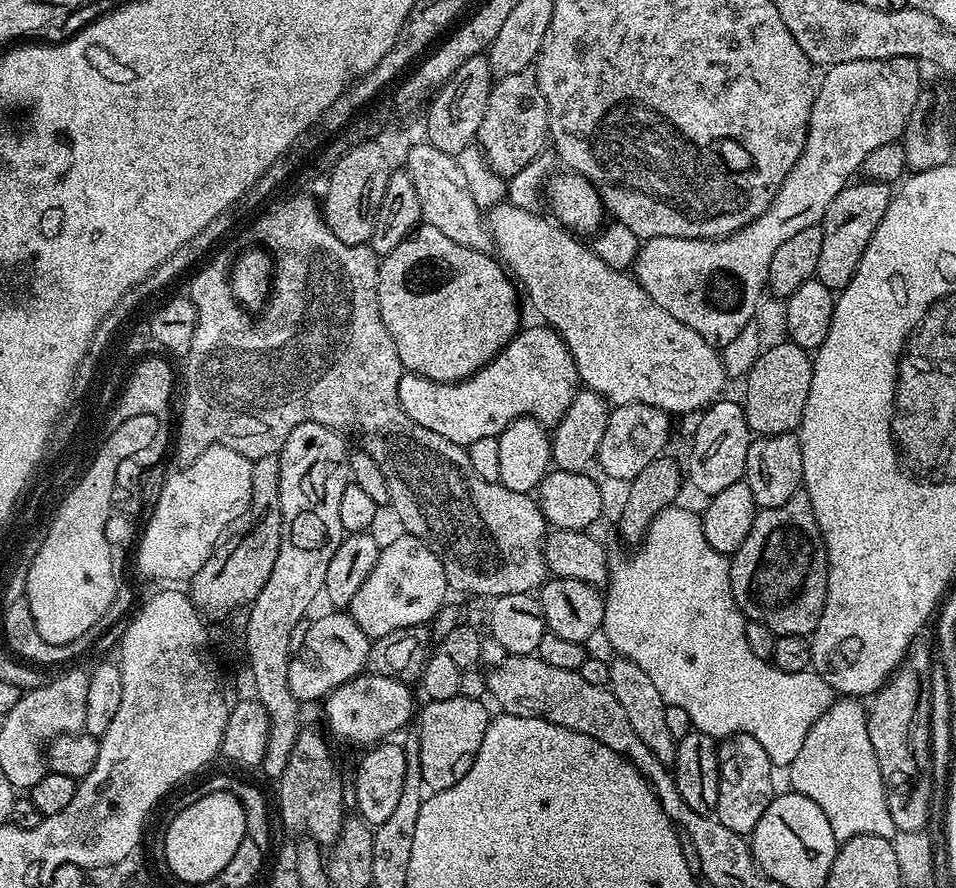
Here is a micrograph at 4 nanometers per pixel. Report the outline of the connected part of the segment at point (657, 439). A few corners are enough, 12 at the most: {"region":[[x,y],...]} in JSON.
{"region":[[615,405],[597,465],[621,482],[663,455],[671,415]]}

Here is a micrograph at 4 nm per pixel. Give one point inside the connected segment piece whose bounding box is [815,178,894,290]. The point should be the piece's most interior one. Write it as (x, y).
(849, 223)

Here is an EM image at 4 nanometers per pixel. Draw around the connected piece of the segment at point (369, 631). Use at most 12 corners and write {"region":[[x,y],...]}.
{"region":[[418,538],[381,547],[350,615],[369,638],[427,625],[449,592]]}

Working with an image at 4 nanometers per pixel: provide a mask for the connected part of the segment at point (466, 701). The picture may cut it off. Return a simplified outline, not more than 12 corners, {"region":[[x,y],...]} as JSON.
{"region":[[483,699],[428,700],[416,728],[422,778],[441,792],[470,770]]}

